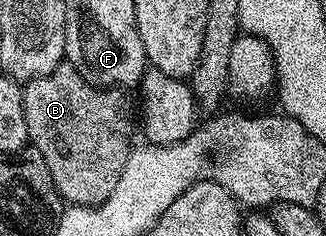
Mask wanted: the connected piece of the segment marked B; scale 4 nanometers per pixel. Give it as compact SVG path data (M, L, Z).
M66 63L49 71L49 75L35 77L23 85L30 148L41 151L59 196L68 206L101 204L113 187L117 187L117 179L121 179L121 171L133 148L131 132L137 129L136 122L131 122L131 105L123 93L126 92L119 87L100 89L98 85L91 85L73 66Z

